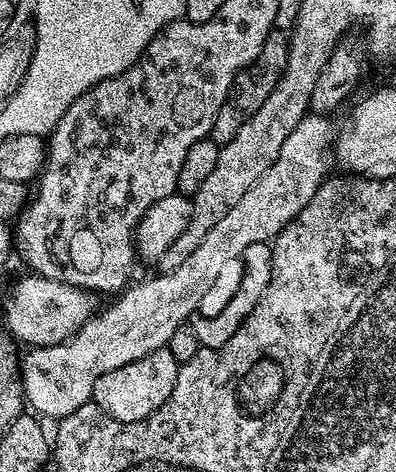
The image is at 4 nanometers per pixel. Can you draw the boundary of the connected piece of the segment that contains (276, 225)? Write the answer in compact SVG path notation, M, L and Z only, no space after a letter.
M309 113L304 116L298 125L294 125L294 133L286 137L286 145L282 145L282 153L266 169L266 173L246 193L242 193L242 201L202 237L202 245L178 265L178 269L156 273L153 279L144 279L141 283L133 282L104 312L93 314L92 318L86 320L84 324L65 341L65 343L55 343L49 347L33 347L23 356L18 376L24 387L24 398L27 406L31 408L37 416L45 417L49 415L53 421L66 418L74 409L82 409L82 405L90 402L94 381L102 377L102 373L110 373L110 369L118 369L122 365L130 365L130 361L138 361L155 351L163 351L168 346L171 337L174 336L179 326L187 324L189 320L197 314L200 302L212 291L212 286L220 279L220 274L224 271L227 263L232 263L243 256L244 251L255 243L267 243L275 240L285 225L291 223L306 209L310 197L318 193L318 189L323 186L324 180L329 178L328 159L330 163L330 152L334 147L334 127L332 131L331 118L320 113Z

